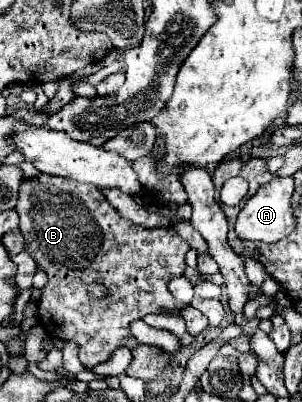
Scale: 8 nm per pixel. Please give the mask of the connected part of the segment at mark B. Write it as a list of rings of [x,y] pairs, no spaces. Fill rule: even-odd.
[[[40,173],[36,177],[24,179],[20,183],[16,211],[20,215],[20,231],[24,237],[26,251],[34,257],[38,267],[48,275],[48,283],[42,289],[42,297],[38,301],[40,323],[44,325],[48,335],[78,343],[80,361],[88,369],[108,361],[114,349],[122,345],[130,347],[134,355],[132,365],[126,369],[130,377],[140,377],[146,381],[148,377],[156,377],[160,369],[166,369],[168,357],[160,355],[156,347],[138,345],[128,325],[136,319],[142,319],[146,313],[180,311],[184,307],[182,303],[176,303],[168,293],[168,281],[184,273],[186,269],[184,255],[190,249],[190,245],[182,237],[178,237],[178,233],[172,229],[154,229],[154,239],[152,239],[150,229],[132,225],[130,221],[122,219],[118,211],[108,203],[104,193],[100,189],[94,189],[94,185],[76,185],[64,177],[54,177],[54,175]],[[90,283],[102,283],[108,289],[108,295],[102,299],[88,297],[86,285]]]

